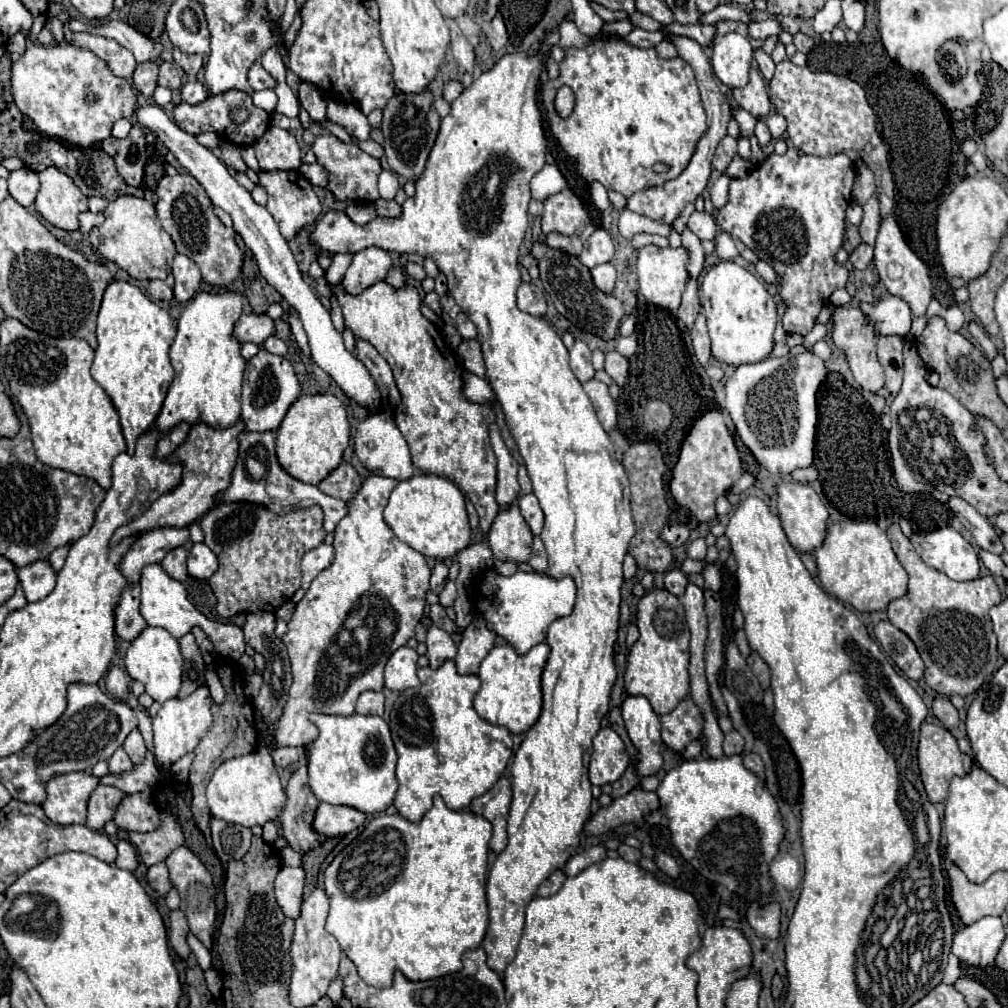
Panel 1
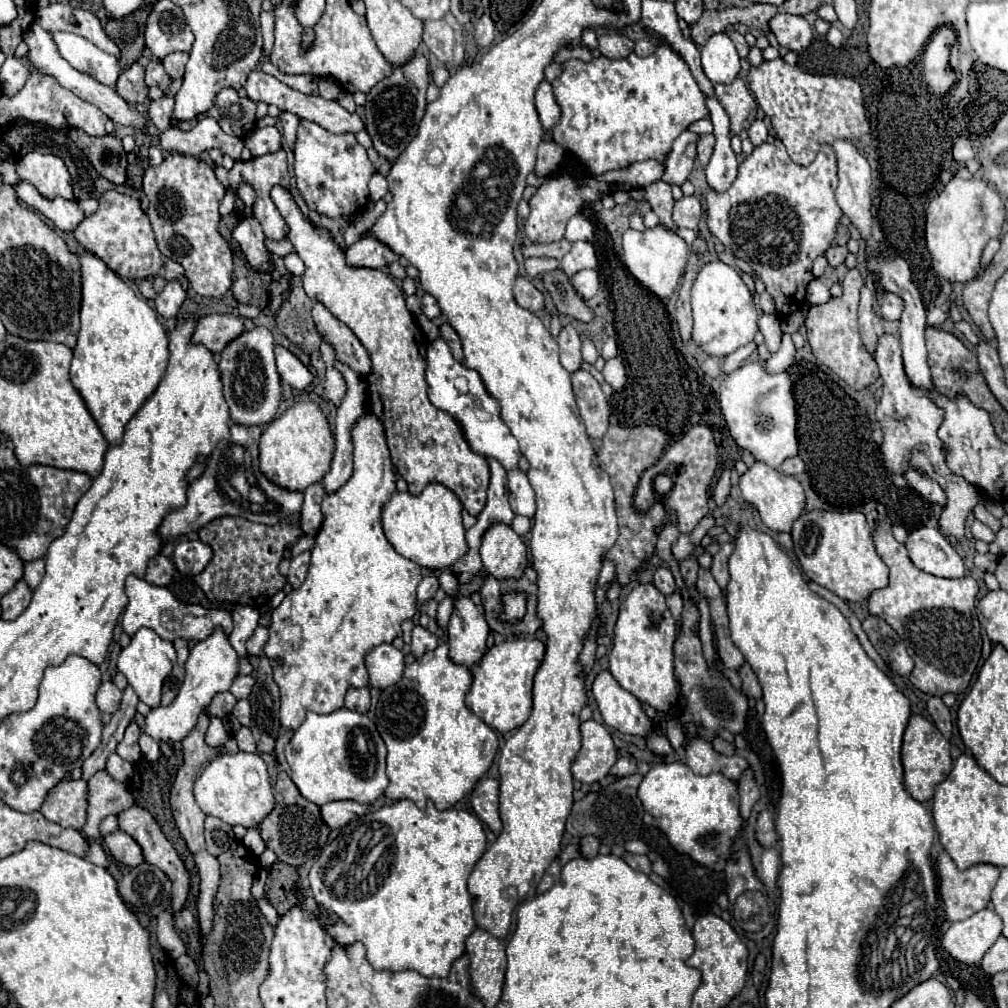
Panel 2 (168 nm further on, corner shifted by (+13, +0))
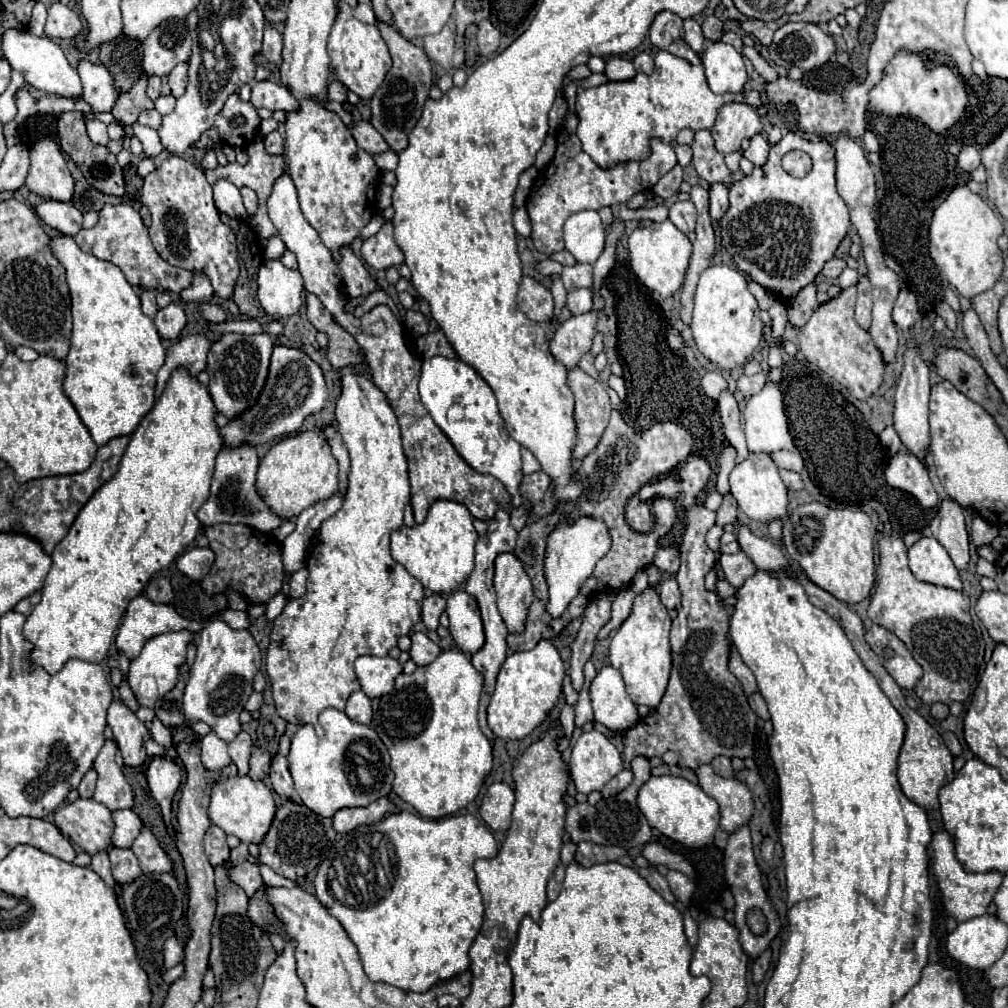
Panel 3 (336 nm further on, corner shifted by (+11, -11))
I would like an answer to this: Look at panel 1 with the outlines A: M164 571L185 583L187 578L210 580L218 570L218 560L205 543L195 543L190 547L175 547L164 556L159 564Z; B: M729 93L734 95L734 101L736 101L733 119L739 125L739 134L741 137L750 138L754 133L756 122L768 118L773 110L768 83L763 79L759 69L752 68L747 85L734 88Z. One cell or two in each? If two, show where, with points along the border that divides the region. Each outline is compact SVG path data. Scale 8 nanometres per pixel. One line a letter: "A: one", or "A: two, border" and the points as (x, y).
A: two, border (188, 547), (186, 572), (189, 577)
B: two, border (735, 107), (743, 108), (759, 119)

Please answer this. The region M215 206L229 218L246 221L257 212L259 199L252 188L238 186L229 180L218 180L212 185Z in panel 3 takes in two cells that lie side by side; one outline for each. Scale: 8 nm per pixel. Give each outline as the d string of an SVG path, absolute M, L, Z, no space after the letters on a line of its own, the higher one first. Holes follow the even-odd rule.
M222 179L212 185L212 188L215 206L219 209L219 213L223 212L229 218L236 218L237 220L249 220L241 197L240 186Z
M240 186L241 197L244 202L248 217L252 217L257 212L259 206L259 199L257 193L252 188Z

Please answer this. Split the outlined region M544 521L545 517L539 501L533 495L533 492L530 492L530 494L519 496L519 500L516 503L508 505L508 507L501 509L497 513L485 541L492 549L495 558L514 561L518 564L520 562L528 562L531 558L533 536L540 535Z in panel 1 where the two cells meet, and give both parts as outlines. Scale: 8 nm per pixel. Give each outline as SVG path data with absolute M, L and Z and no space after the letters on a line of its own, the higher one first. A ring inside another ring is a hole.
M530 492L530 494L519 496L516 504L528 527L530 527L532 536L539 536L544 526L545 517L537 497L533 495L533 492Z
M516 503L497 513L485 541L500 560L519 564L531 558L532 532Z

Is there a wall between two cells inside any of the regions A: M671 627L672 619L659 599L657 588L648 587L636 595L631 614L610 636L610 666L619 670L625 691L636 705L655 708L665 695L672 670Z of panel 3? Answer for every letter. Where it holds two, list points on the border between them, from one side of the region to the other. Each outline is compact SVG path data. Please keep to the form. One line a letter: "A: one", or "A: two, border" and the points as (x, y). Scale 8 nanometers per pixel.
A: one

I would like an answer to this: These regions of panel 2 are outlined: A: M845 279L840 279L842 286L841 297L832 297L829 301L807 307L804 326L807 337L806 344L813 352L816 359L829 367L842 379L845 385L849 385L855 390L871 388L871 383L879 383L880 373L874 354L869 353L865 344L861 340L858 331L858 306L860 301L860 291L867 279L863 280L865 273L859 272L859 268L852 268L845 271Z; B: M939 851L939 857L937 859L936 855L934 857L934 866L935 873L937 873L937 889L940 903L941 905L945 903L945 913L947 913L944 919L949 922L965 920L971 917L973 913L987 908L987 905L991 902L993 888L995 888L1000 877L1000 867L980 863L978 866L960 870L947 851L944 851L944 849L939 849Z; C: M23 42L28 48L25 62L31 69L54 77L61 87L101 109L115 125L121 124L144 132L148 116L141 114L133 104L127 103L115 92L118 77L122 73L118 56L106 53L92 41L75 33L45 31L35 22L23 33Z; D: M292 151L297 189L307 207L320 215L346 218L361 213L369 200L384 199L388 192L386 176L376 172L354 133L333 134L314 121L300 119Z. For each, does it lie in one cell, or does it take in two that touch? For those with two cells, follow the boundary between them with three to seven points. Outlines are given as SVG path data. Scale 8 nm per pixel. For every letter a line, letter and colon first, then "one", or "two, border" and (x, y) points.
A: one
B: one
C: two, border (52, 32), (51, 34), (58, 52), (71, 65), (103, 84), (114, 88)
D: two, border (376, 172), (367, 183), (369, 199)

